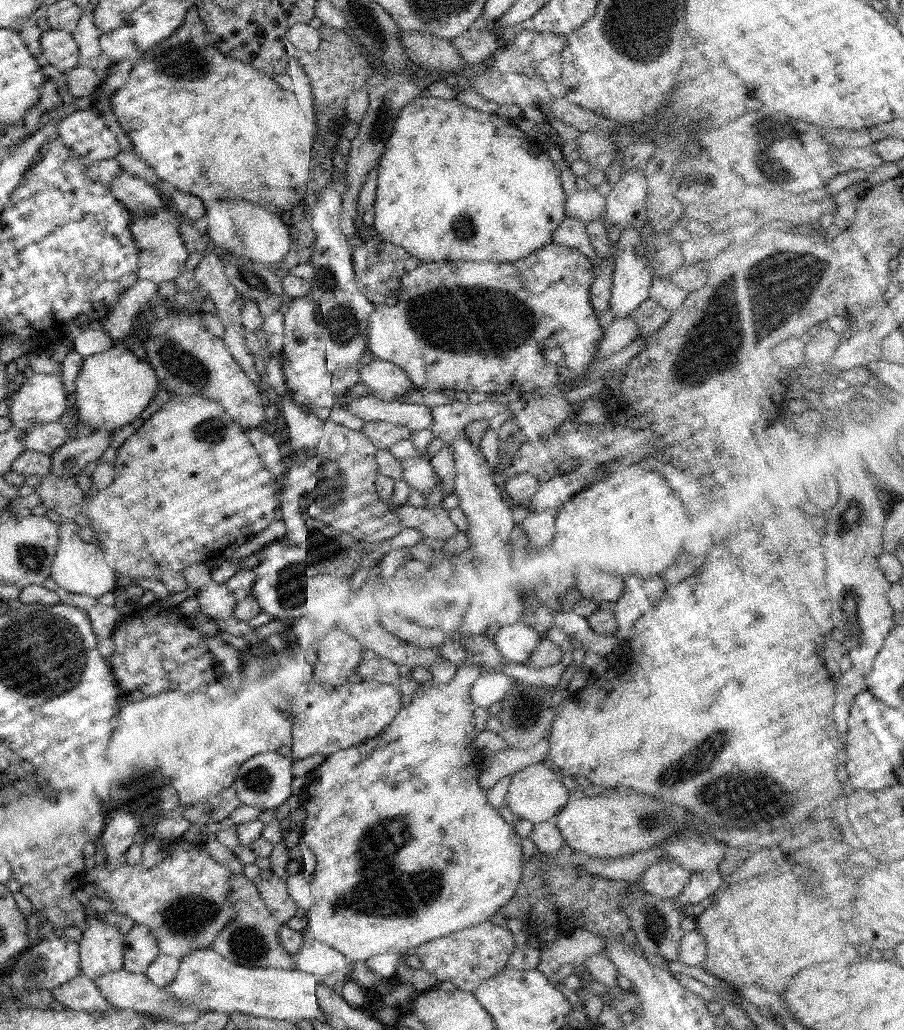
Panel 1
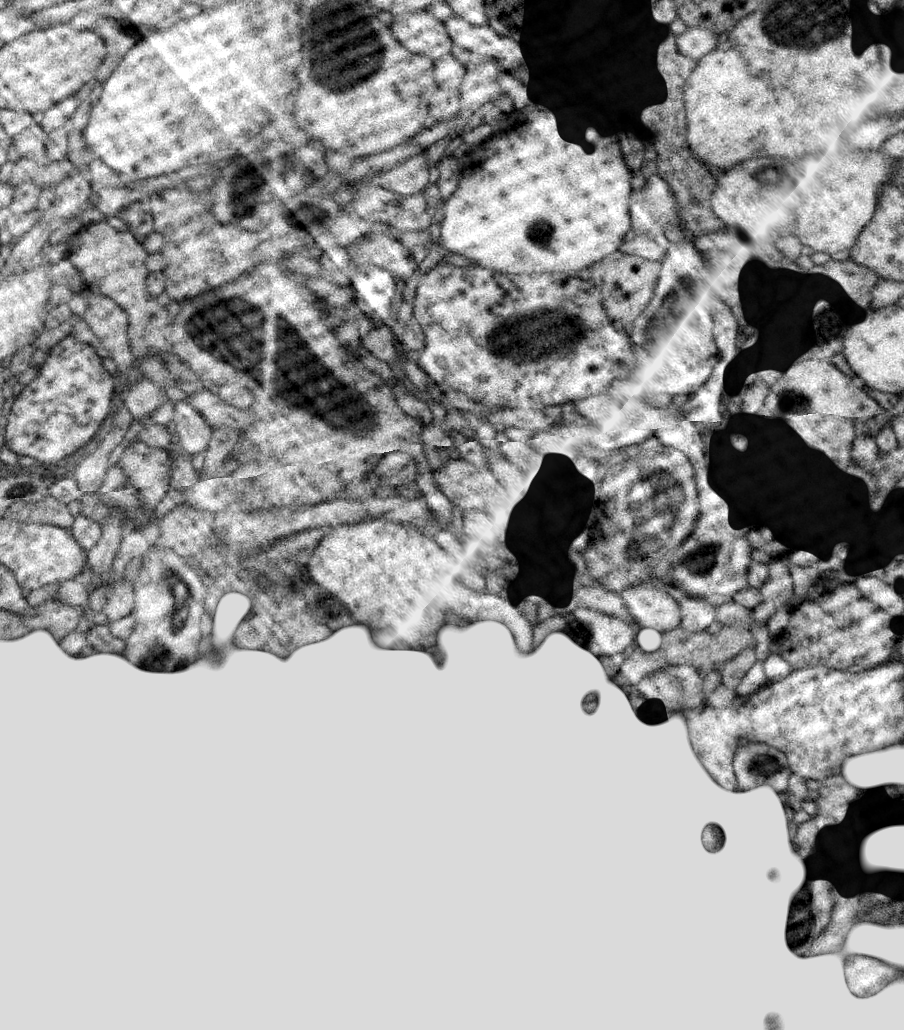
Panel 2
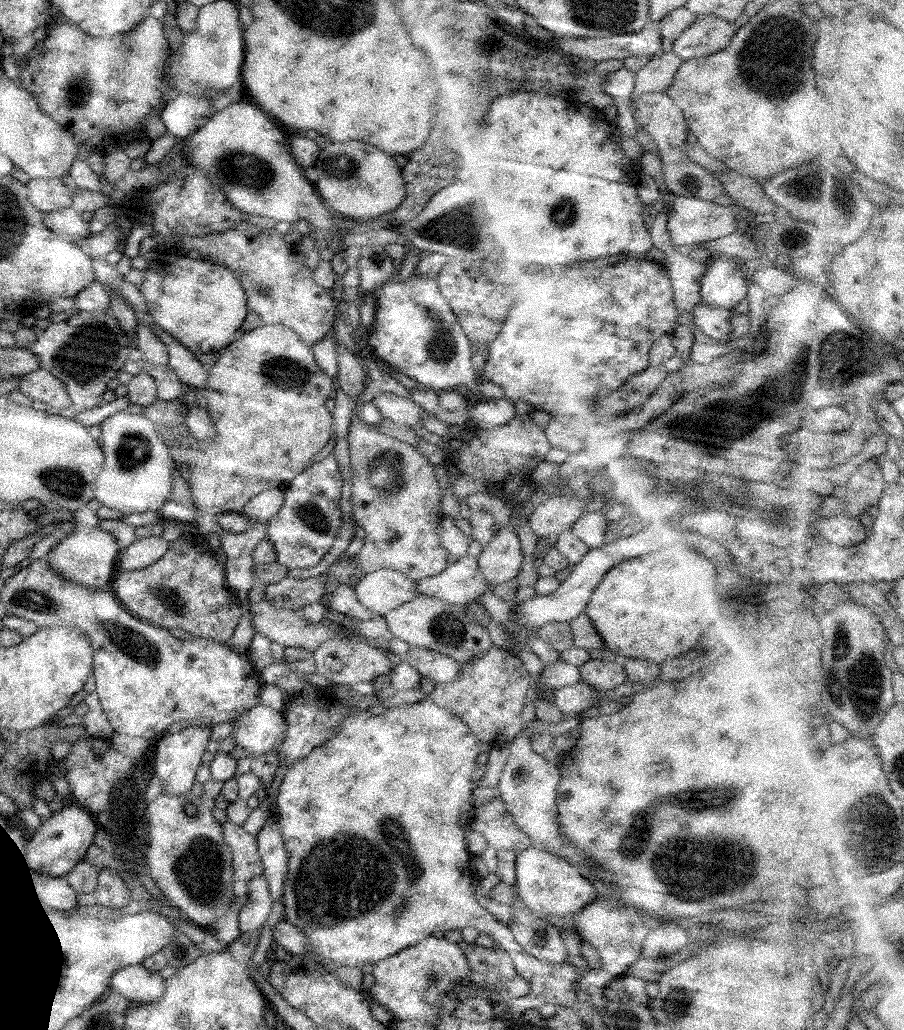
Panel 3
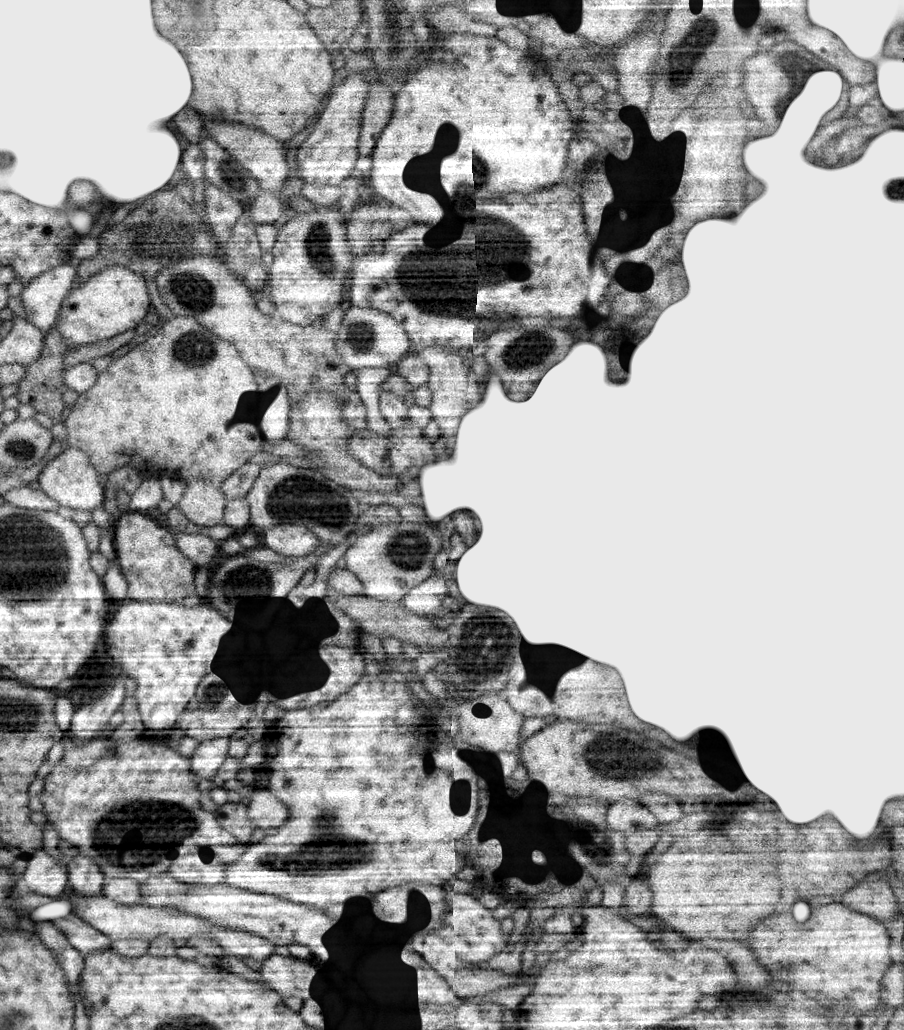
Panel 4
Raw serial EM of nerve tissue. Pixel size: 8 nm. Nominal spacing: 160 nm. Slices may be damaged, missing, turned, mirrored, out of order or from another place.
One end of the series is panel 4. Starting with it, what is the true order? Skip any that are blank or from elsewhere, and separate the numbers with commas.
4, 1, 2, 3

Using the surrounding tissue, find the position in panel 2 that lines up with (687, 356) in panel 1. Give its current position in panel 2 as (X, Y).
(330, 389)

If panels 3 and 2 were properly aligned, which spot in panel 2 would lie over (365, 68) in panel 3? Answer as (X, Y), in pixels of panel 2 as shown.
(762, 77)

